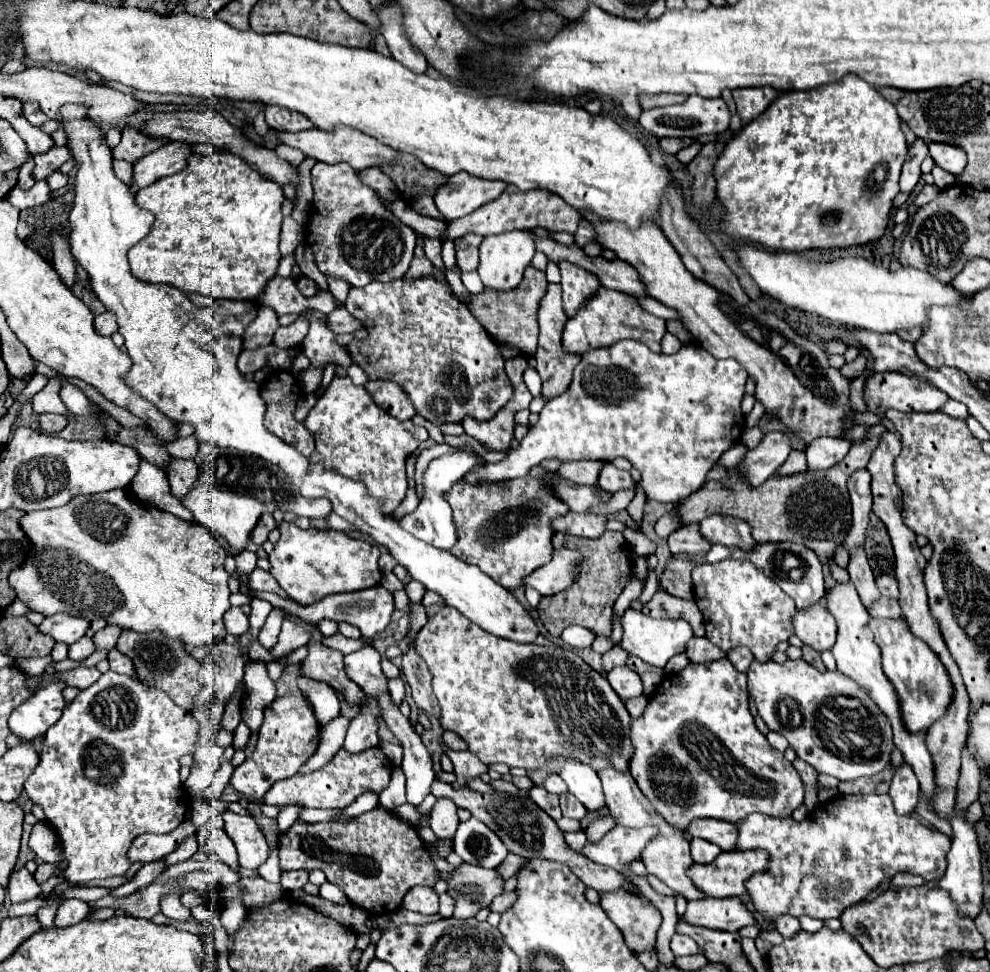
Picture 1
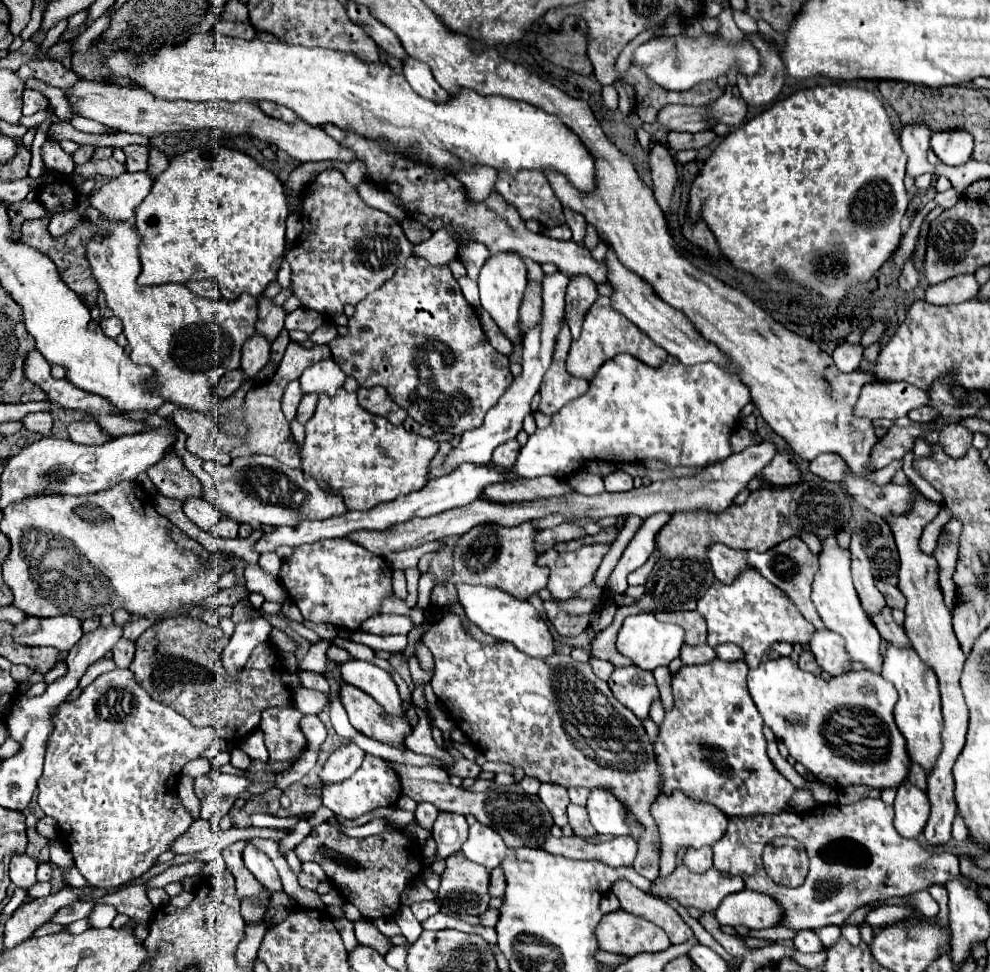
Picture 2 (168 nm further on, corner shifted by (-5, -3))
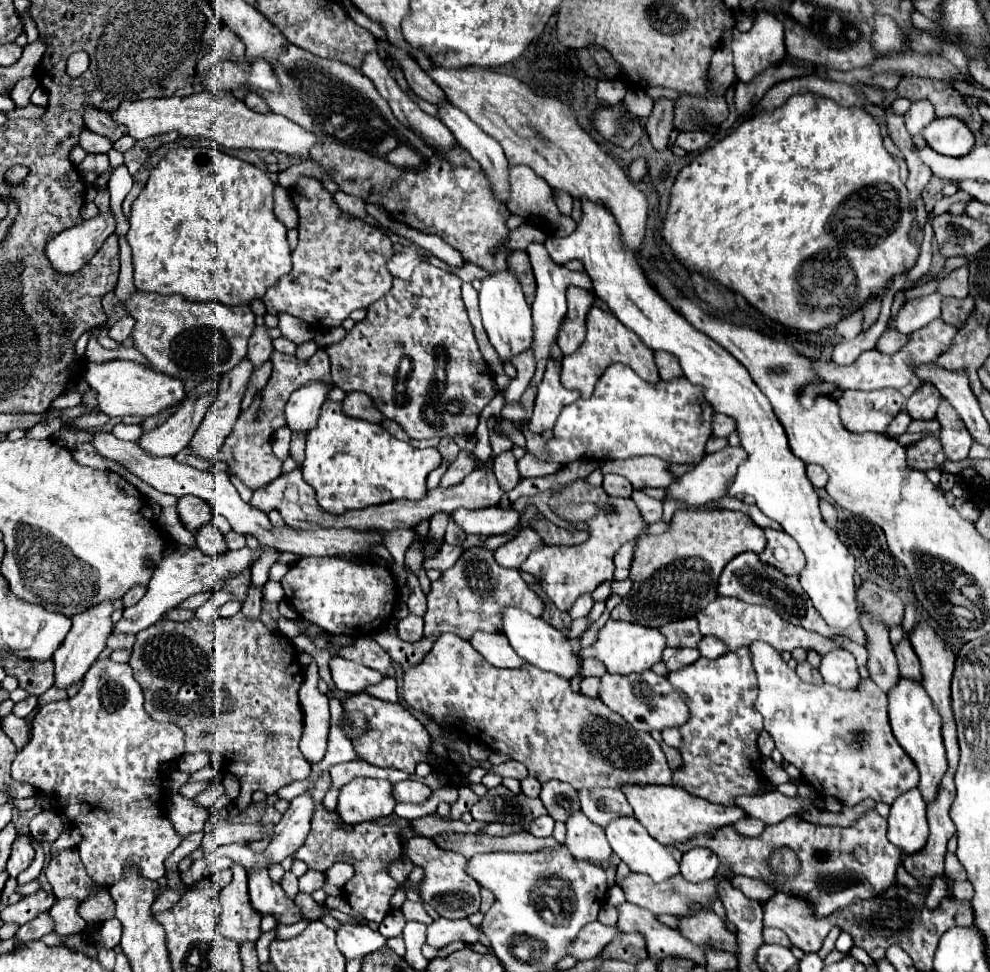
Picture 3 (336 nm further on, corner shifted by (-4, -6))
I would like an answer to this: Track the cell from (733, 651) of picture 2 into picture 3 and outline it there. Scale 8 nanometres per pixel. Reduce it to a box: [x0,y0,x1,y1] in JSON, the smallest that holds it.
[698,637,728,659]

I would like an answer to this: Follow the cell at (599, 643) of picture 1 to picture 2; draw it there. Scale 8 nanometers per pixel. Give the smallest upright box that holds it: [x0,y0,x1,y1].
[627,550,659,586]

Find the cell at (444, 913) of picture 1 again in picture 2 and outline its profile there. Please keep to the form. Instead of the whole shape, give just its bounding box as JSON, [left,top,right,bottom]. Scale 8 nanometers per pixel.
[421,912,475,932]

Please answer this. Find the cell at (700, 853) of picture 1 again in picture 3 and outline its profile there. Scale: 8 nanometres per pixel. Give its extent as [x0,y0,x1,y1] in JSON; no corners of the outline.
[680,847,718,883]

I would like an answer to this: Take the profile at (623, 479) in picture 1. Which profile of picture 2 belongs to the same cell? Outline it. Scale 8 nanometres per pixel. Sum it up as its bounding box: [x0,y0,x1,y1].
[605,470,633,492]

